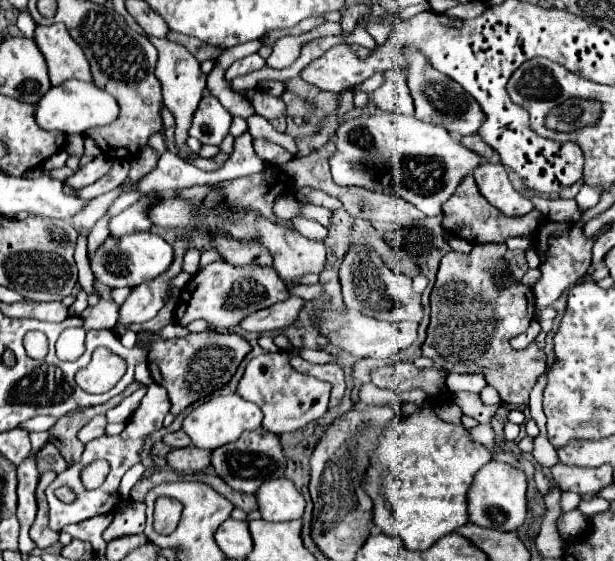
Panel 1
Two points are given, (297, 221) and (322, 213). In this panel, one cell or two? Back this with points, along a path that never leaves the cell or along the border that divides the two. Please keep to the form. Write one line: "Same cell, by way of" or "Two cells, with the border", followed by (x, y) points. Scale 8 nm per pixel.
Two cells, with the border (300, 214), (307, 215), (307, 217), (311, 217), (311, 219), (314, 220), (319, 220), (320, 224), (323, 224), (325, 225), (325, 227), (327, 227)

